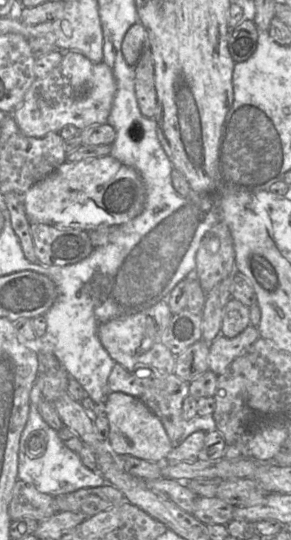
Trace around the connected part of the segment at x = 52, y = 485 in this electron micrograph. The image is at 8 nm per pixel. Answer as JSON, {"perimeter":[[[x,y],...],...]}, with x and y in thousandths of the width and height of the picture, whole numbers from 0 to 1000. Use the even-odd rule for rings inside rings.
{"perimeter":[[[117,709],[103,726],[100,765],[89,787],[72,802],[62,837],[62,887],[110,896],[131,909],[182,920],[254,911],[282,904],[340,902],[364,896],[337,872],[313,872],[275,852],[268,839],[237,831],[199,807],[199,800],[175,793],[141,772],[131,750],[148,741],[134,715]],[[144,794],[162,802],[162,828],[134,848],[107,850],[86,835],[86,819],[113,796]]]}

